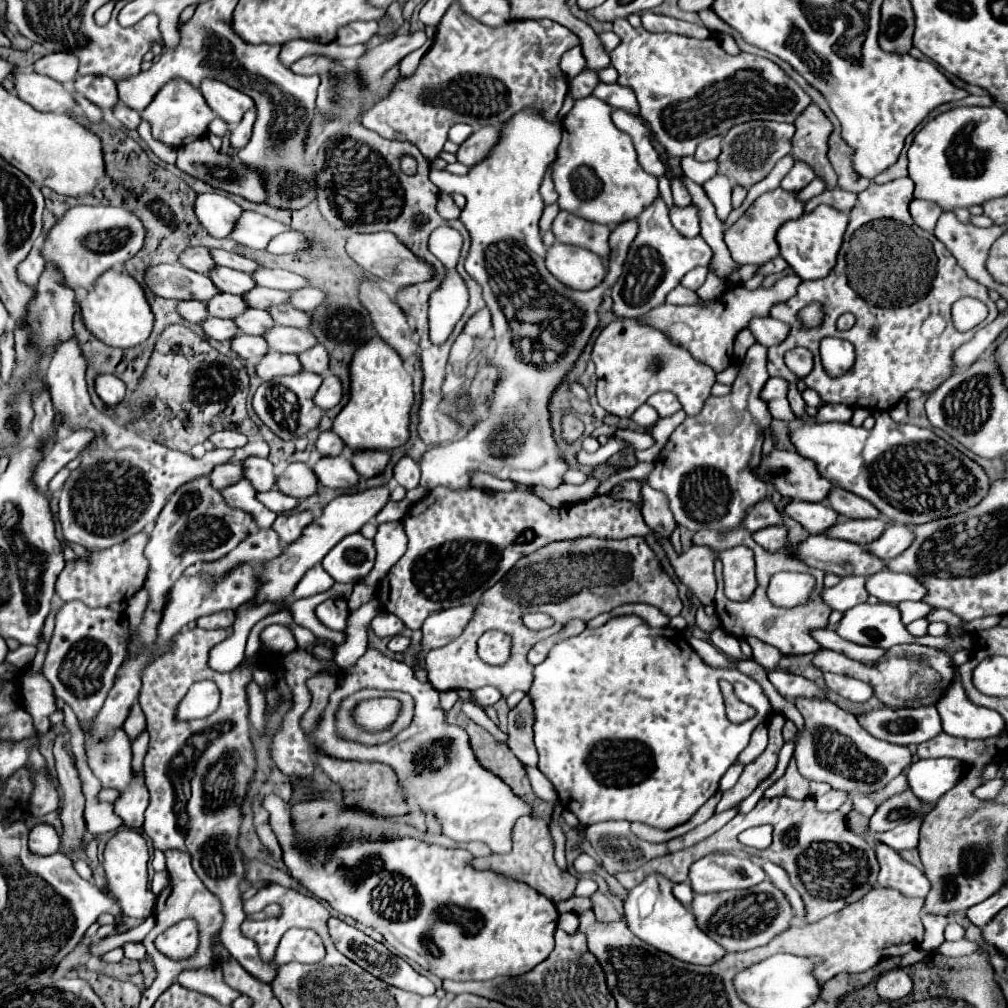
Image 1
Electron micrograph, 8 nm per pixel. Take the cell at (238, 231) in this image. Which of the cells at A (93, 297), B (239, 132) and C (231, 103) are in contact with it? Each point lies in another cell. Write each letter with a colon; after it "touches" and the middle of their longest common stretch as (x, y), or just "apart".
A: apart
B: apart
C: apart

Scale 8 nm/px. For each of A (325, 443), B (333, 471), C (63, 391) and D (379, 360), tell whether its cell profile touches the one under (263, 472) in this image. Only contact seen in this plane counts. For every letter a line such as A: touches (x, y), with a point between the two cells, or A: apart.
A: apart
B: apart
C: touches (254, 456)
D: apart

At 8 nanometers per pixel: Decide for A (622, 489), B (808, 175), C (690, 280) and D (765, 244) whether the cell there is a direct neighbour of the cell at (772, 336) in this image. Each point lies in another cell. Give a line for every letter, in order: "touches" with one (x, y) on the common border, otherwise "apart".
A: touches (762, 344)
B: apart
C: apart
D: apart

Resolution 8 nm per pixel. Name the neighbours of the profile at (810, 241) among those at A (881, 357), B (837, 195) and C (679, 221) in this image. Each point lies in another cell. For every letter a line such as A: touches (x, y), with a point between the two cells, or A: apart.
A: touches (836, 255)
B: touches (826, 204)
C: apart

